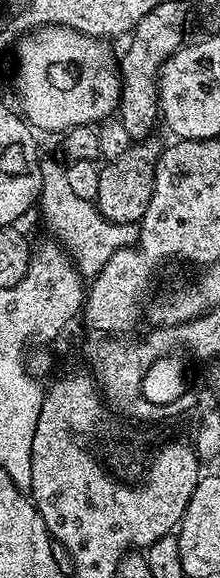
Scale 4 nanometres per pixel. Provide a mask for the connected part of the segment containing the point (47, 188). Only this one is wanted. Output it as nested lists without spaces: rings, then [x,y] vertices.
[[[62,161],[42,163],[43,183],[39,189],[37,210],[43,213],[47,226],[52,230],[64,250],[71,255],[71,261],[79,269],[84,279],[90,280],[109,264],[109,256],[126,246],[134,246],[139,240],[139,228],[134,222],[117,224],[111,222],[99,210],[94,202],[81,200],[73,193],[69,184],[66,165]]]

